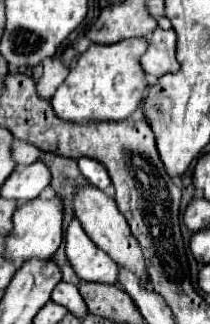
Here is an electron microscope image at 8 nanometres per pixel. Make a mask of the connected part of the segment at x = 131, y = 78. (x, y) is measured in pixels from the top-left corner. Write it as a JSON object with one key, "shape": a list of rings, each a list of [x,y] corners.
{"shape":[[[145,37],[125,39],[117,45],[97,45],[93,43],[79,61],[71,67],[67,79],[59,85],[51,103],[57,117],[65,121],[123,121],[141,103],[147,89],[145,71],[141,69],[139,57],[147,49]]]}

